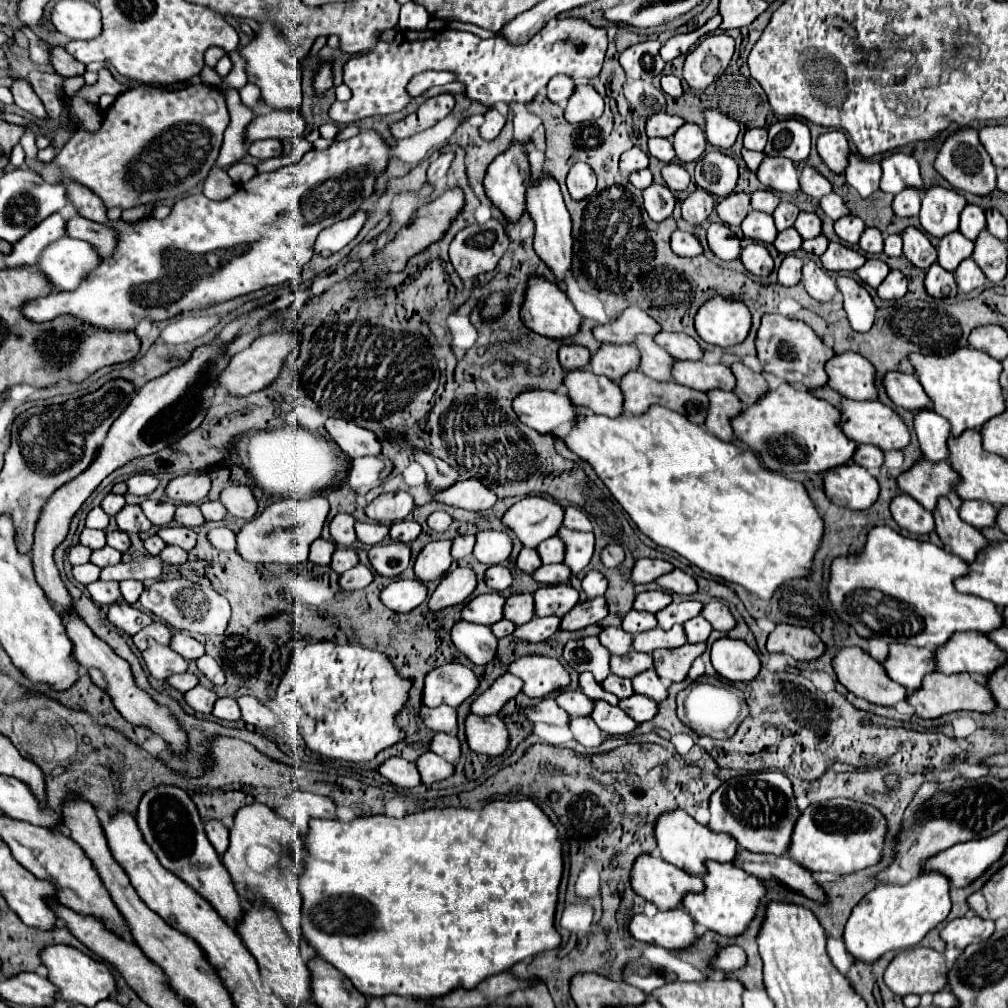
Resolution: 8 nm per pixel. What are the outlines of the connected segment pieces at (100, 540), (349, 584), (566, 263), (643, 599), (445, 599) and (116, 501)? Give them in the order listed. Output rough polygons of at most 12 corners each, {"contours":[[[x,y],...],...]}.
{"contours":[[[84,529],[80,543],[84,547],[102,549],[106,533],[98,529]],[[360,563],[340,575],[340,587],[364,589],[374,579],[372,571]],[[554,179],[530,183],[534,251],[558,281],[572,273],[572,219]],[[646,591],[634,601],[636,611],[658,613],[672,603],[666,591]],[[456,567],[428,601],[430,611],[464,603],[478,579]],[[108,493],[102,509],[116,515],[126,505],[122,495]]]}

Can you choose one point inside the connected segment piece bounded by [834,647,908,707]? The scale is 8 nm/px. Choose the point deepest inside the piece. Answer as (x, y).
(857, 671)

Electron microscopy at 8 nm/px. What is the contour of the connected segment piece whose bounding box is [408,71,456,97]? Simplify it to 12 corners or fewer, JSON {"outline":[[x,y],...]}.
{"outline":[[428,71],[408,83],[412,97],[456,81],[450,71]]}

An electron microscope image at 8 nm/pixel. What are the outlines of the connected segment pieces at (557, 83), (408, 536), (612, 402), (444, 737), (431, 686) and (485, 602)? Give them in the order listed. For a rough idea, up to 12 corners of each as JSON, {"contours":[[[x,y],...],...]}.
{"contours":[[[556,75],[548,83],[550,101],[564,105],[574,79]],[[400,521],[390,527],[390,537],[412,543],[422,527],[416,521]],[[570,371],[576,405],[606,417],[624,415],[622,391],[610,379]],[[436,733],[430,749],[452,765],[460,759],[460,741]],[[460,663],[426,675],[424,705],[460,707],[478,677]],[[480,595],[462,609],[462,619],[490,625],[504,619],[504,597]]]}

